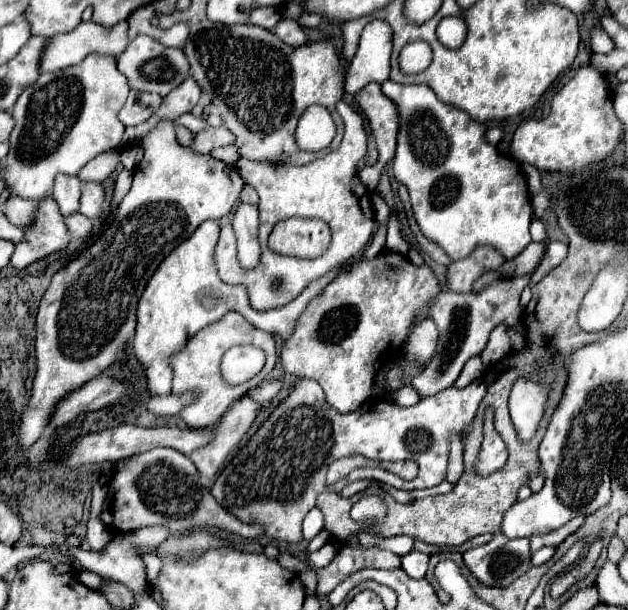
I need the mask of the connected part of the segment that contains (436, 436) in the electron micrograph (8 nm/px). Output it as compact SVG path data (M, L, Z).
M482 375L464 389L448 387L412 407L398 407L386 399L370 399L360 409L342 415L326 403L322 387L316 381L298 379L286 401L272 411L272 415L250 437L248 445L242 447L216 477L212 495L240 521L260 525L264 529L262 537L280 543L298 543L304 539L302 521L316 505L316 497L326 489L326 471L334 459L348 455L362 455L374 461L410 459L416 461L420 469L414 481L404 481L382 469L356 469L330 487L336 493L340 493L344 485L360 479L388 483L406 491L434 487L446 479L450 433L456 433L460 439L464 437L484 395L486 383Z

